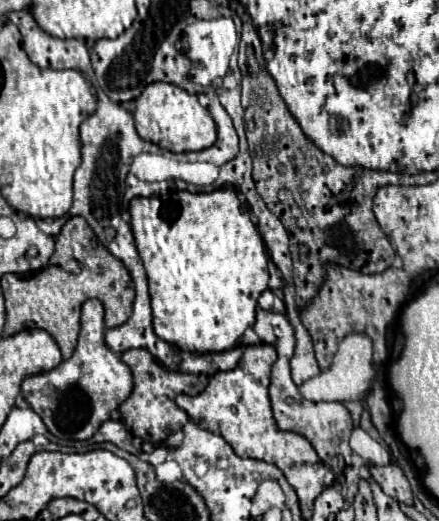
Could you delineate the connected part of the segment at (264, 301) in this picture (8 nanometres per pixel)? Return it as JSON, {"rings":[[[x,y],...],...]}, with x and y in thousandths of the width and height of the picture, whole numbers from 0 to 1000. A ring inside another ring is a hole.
{"rings":[[[613,555],[595,562],[595,570],[585,574],[585,585],[590,585],[595,593],[622,593],[622,589],[631,589],[626,597],[640,597],[640,601],[649,597],[649,585],[640,585],[636,578],[626,578],[626,566],[622,566],[622,559],[613,559]]]}

